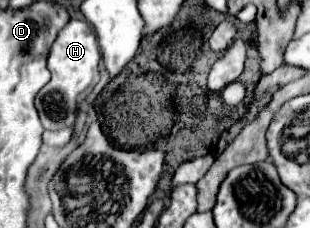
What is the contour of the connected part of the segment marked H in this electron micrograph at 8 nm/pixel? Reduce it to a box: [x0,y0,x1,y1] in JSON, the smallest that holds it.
[36,20,100,130]

